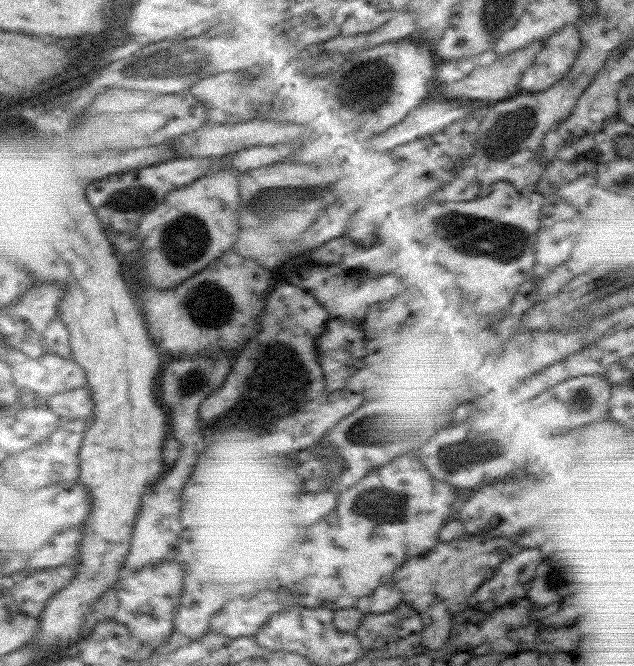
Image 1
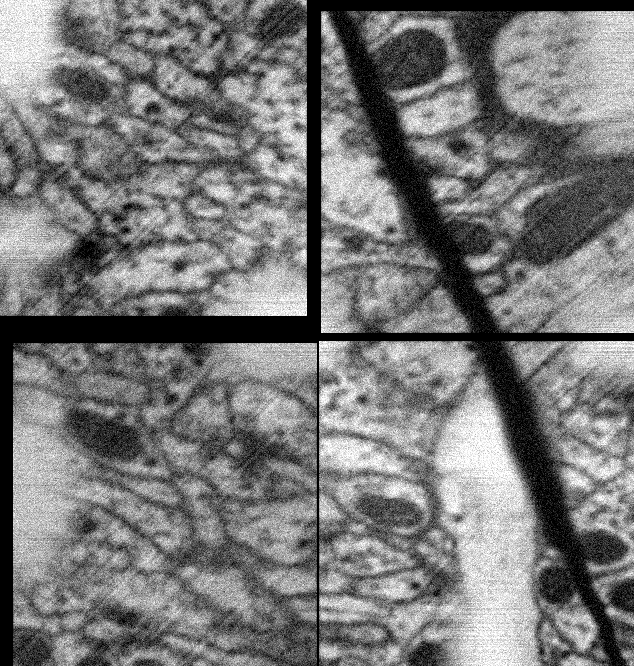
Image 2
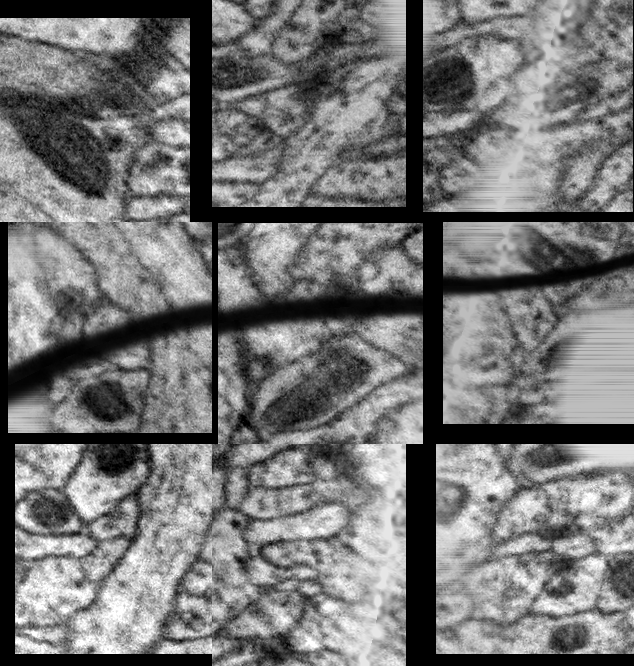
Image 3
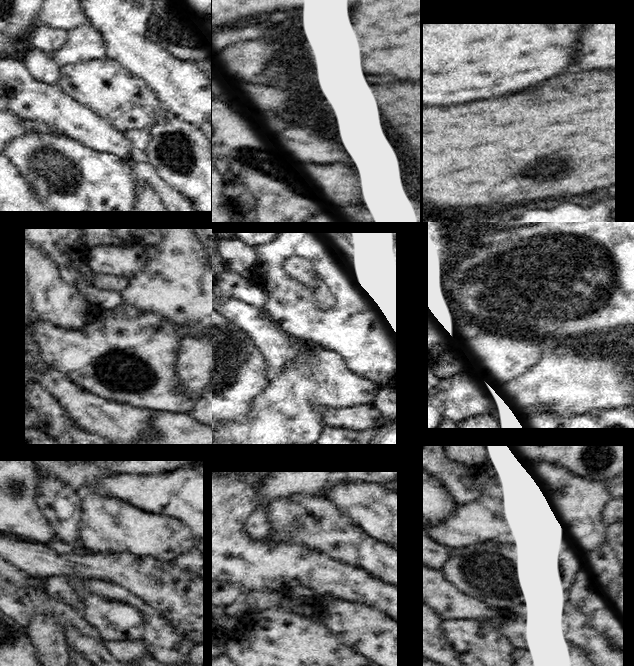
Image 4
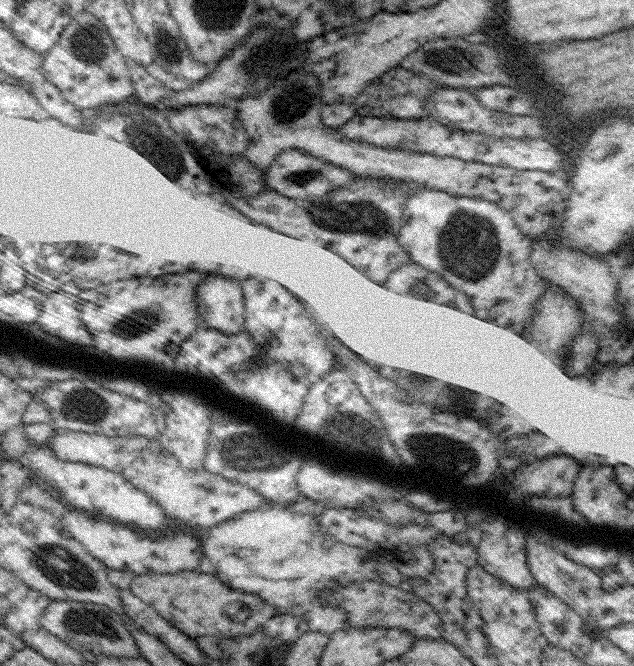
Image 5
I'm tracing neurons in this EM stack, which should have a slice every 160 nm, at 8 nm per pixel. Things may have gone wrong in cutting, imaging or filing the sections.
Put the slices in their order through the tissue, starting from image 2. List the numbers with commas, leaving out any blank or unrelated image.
2, 3, 1, 5, 4

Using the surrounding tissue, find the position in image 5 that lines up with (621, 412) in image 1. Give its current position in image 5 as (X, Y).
(50, 418)

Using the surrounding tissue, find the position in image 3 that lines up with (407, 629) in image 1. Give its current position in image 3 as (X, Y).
(472, 639)

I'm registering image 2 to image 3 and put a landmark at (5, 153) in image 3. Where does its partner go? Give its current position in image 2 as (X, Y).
(622, 234)

